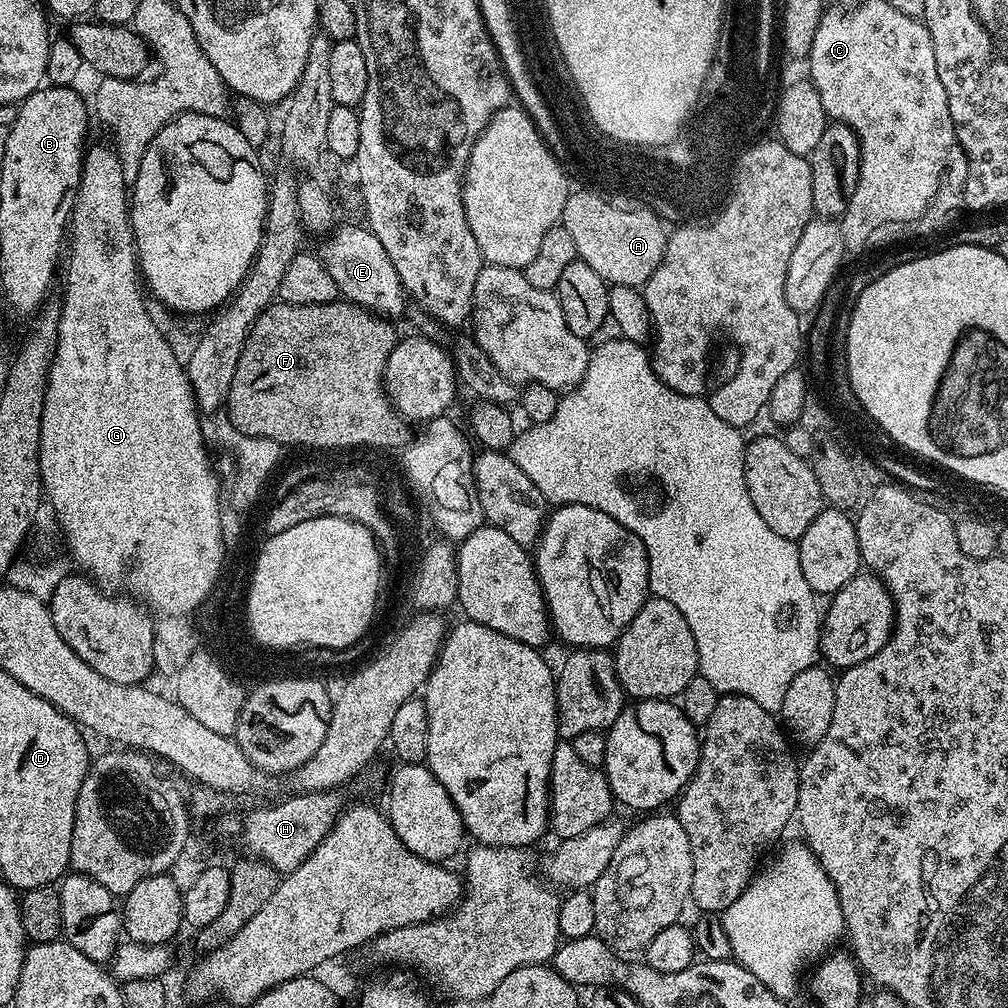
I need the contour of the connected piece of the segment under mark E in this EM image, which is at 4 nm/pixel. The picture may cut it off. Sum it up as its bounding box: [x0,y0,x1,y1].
[319,224,406,318]

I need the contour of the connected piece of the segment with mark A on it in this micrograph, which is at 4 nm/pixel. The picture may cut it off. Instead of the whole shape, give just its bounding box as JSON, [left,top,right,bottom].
[562,186,669,289]

